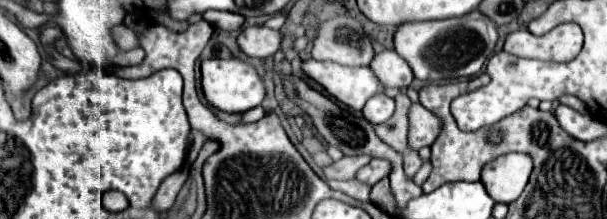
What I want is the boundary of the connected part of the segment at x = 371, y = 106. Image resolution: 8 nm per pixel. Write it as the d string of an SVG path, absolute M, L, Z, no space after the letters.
M379 93L375 95L371 101L365 103L363 107L363 117L377 125L377 123L385 123L391 119L391 115L395 113L395 101L391 97L387 97L385 93Z

